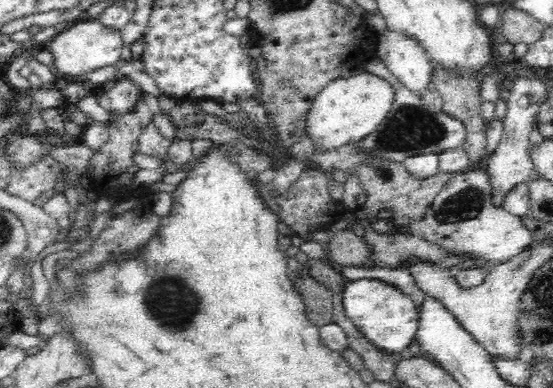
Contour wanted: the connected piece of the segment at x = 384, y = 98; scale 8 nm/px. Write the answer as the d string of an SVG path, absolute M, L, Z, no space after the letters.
M367 70L347 78L337 78L321 90L321 96L317 96L309 116L309 134L323 148L335 148L351 142L359 144L369 134L377 132L377 128L385 122L393 110L393 98L395 90L391 84Z

